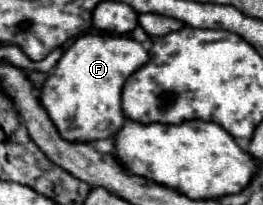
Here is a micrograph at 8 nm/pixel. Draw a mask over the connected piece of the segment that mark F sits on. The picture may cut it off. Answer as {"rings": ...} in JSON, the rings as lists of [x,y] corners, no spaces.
{"rings":[[[84,34],[80,36],[58,60],[56,72],[52,72],[40,90],[40,104],[54,122],[58,134],[68,142],[94,142],[100,138],[112,138],[124,124],[124,112],[120,106],[120,92],[126,78],[148,62],[148,50],[128,38],[128,36],[110,36],[110,34]]]}

